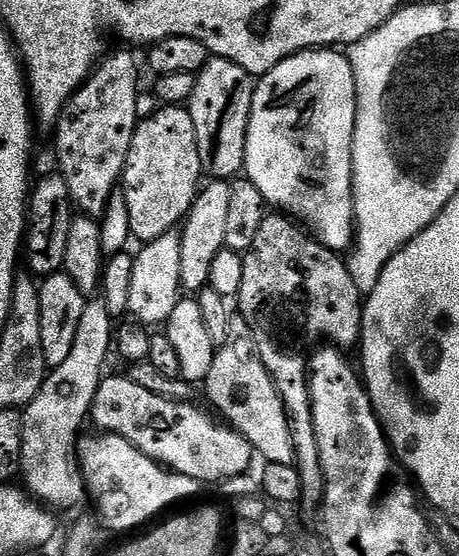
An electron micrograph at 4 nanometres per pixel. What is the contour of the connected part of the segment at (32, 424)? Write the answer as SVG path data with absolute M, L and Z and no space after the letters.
M96 296L91 300L85 301L84 311L82 312L82 321L78 323L78 332L74 335L74 348L70 348L70 356L66 356L63 364L51 367L49 369L42 388L38 388L38 396L34 396L34 400L30 400L30 404L23 407L22 413L24 416L24 423L22 424L22 456L20 457L20 474L24 478L23 485L26 487L27 493L31 494L37 502L43 504L48 508L55 508L60 510L72 510L79 504L83 498L86 498L86 487L84 485L84 474L80 470L80 459L76 457L76 448L78 439L81 437L84 422L86 426L86 419L92 413L92 405L94 404L94 396L98 392L102 379L105 377L104 361L108 358L108 353L111 355L114 350L114 319L110 316L110 312L106 312L104 307L103 297Z

